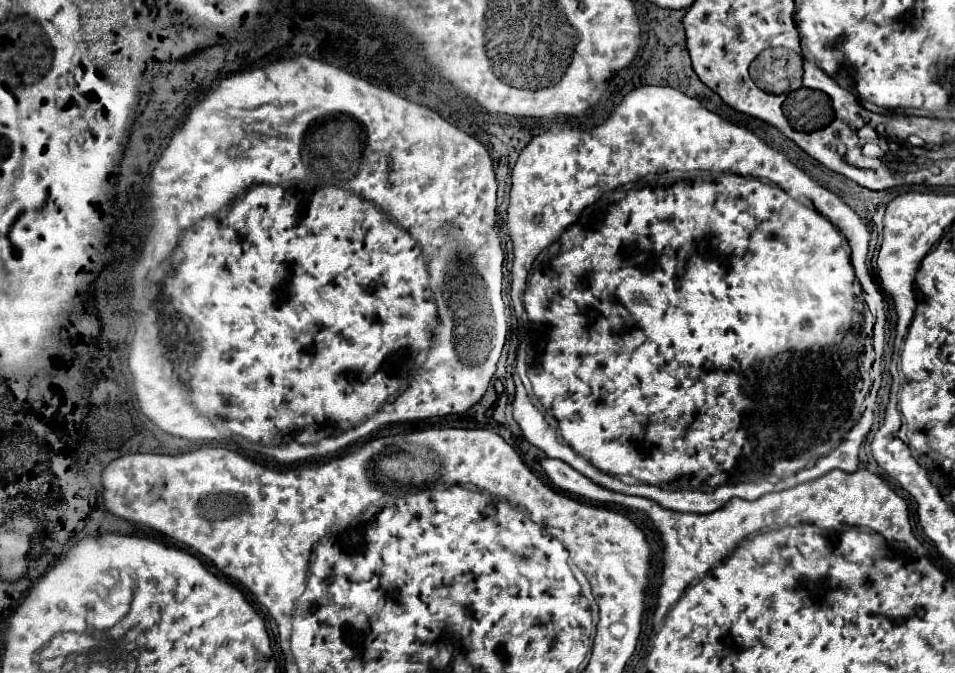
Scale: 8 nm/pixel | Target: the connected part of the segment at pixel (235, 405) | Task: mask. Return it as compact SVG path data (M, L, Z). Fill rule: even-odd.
M300 56L300 58L294 58L294 60L280 60L280 62L274 62L274 64L270 64L270 66L264 66L264 68L253 69L249 71L241 71L235 74L231 74L226 77L226 80L222 80L222 84L216 88L216 90L212 90L206 98L204 98L204 102L202 104L198 104L194 110L192 110L192 114L190 114L190 118L188 118L188 122L186 122L186 126L182 128L182 130L178 130L174 136L172 136L172 142L170 142L170 146L164 150L164 154L162 154L162 158L158 160L158 164L154 166L154 170L152 170L152 178L150 178L150 200L148 200L148 204L150 204L150 212L148 212L148 216L150 216L150 228L148 228L148 234L146 234L146 238L144 238L144 246L142 246L142 254L140 254L140 262L138 264L142 264L142 260L146 262L146 260L150 260L150 258L164 258L166 254L170 254L172 252L172 248L178 244L178 240L180 240L180 236L182 236L182 230L186 230L184 232L184 238L182 238L182 244L180 244L180 248L178 248L178 256L180 256L180 262L176 264L176 270L174 270L174 274L172 274L172 282L158 282L158 290L154 290L154 296L158 294L158 296L162 296L162 298L166 298L166 302L170 302L170 306L176 306L176 310L178 312L182 312L182 314L188 314L188 318L192 318L192 322L194 322L194 326L196 326L196 330L198 330L198 334L200 334L200 356L198 356L198 362L196 362L196 378L192 380L192 398L194 398L194 404L196 404L196 408L202 412L198 412L194 406L192 406L192 400L188 398L190 394L184 390L184 388L180 388L178 386L178 382L176 380L172 380L170 378L170 366L164 362L164 358L162 358L162 348L160 346L156 346L156 344L160 344L160 340L154 336L154 334L150 334L150 332L138 332L136 334L136 338L134 338L134 342L132 342L132 346L130 346L130 358L128 358L128 366L130 366L130 372L132 372L132 376L134 376L134 392L136 392L136 396L138 396L138 402L140 402L140 408L142 408L142 412L158 426L158 428L162 428L164 432L168 432L168 434L174 434L174 436L180 436L180 438L188 438L188 440L204 440L204 442L212 442L217 440L224 440L224 436L244 436L244 438L248 438L248 440L252 440L252 442L260 442L260 444L248 444L252 450L256 450L256 452L260 452L260 454L266 454L266 456L272 456L274 460L278 460L280 464L296 464L296 462L302 462L302 460L308 460L308 458L314 458L314 456L328 456L328 454L338 454L338 452L342 452L344 448L348 448L350 444L354 444L354 442L360 442L364 436L370 436L374 430L378 430L380 426L386 426L386 424L394 424L394 422L410 422L410 420L424 420L424 418L436 418L436 416L448 416L448 414L462 414L462 412L466 412L470 406L474 406L480 398L482 398L482 394L486 392L486 388L488 388L488 382L490 382L490 378L492 378L492 374L496 372L496 365L500 359L501 352L506 342L506 316L504 316L504 300L502 300L502 262L504 262L504 252L502 252L502 244L500 244L500 234L498 234L498 228L496 228L496 190L498 190L498 182L496 182L496 174L494 174L494 168L492 168L492 160L490 160L490 154L488 154L488 150L478 142L478 140L474 140L472 136L468 136L466 132L462 132L462 130L458 130L456 126L452 126L452 124L448 124L444 118L442 118L436 112L432 112L432 110L428 110L428 108L424 108L424 106L418 106L418 104L414 104L414 102L410 102L410 100L404 100L404 98L400 96L396 96L390 90L384 90L384 88L380 88L380 86L372 86L372 84L368 84L366 80L352 76L348 74L348 72L344 70L340 70L340 68L334 68L334 65L328 64L326 62L322 62L320 60L316 60L313 58L308 58L308 56ZM200 108L202 110L206 110L208 114L232 114L232 116L236 116L236 118L242 118L244 122L250 122L252 124L252 130L256 130L256 136L260 136L260 138L266 138L266 140L252 140L252 144L250 144L250 148L248 148L248 154L244 156L244 158L240 158L240 160L232 160L228 154L226 154L226 150L236 142L236 140L226 140L226 130L210 130L210 132L206 132L206 130L202 130L200 132ZM304 146L308 146L310 148L310 156L314 156L314 158L310 158L310 162L306 162L304 158L302 158L302 150L304 150ZM304 178L312 178L312 182L316 182L316 184L320 184L320 186L324 186L324 184L332 184L332 186L324 186L324 188L320 188L320 190L316 190L316 192L308 192L308 190L302 190L302 188L298 188L298 186L268 186L268 184L284 184L284 182L298 182L298 180L304 180ZM432 294L434 294L434 300L436 300L436 304L438 304L438 320L440 320L440 326L438 326L438 320L436 320L436 308L434 308L434 302L430 302L430 298L432 298ZM412 348L430 348L430 352L428 352L428 358L426 358L426 362L408 378L408 388L406 388L406 376L410 374L410 366L414 364L414 358L416 358L416 352L412 350Z

